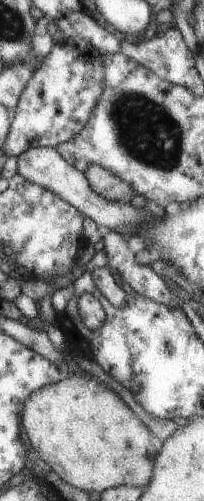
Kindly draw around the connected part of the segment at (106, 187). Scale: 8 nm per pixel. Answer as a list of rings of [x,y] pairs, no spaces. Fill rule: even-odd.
[[[93,164],[82,173],[88,179],[89,187],[102,195],[105,199],[116,202],[129,202],[135,195],[128,183],[121,181],[113,173]]]

